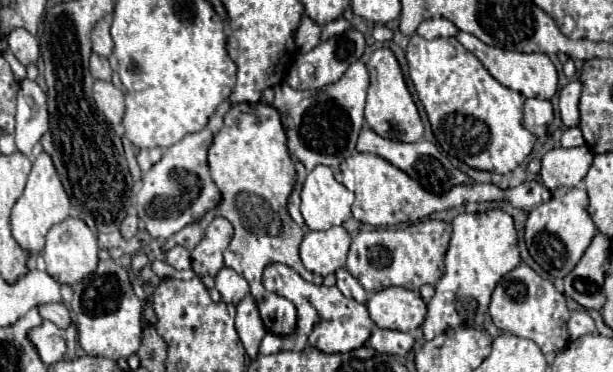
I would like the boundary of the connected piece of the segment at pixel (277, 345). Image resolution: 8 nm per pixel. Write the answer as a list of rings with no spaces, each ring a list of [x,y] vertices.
[[[265,335],[265,339],[261,341],[259,353],[263,355],[271,355],[281,351],[281,343],[287,343],[287,337],[275,337],[275,335]]]

